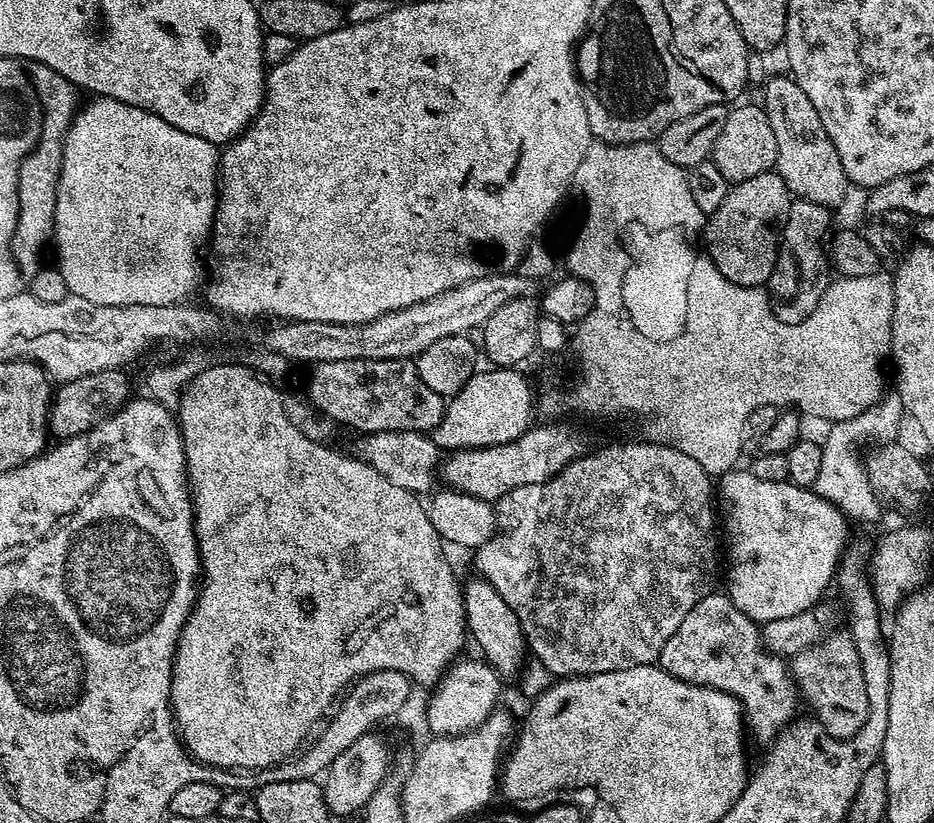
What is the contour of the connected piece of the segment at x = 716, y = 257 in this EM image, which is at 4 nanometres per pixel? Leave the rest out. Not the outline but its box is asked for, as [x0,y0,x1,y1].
[702,170,793,288]

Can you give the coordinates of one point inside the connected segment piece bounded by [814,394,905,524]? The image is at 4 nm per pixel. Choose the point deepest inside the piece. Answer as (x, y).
(843, 480)

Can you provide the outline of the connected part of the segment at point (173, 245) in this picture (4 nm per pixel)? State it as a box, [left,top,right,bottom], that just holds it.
[54,112,218,306]

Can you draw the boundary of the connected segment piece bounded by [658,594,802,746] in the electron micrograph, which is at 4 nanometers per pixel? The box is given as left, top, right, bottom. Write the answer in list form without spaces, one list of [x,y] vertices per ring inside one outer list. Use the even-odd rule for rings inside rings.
[[[713,594],[702,598],[682,618],[682,626],[670,634],[666,646],[662,646],[662,654],[658,661],[659,667],[665,668],[674,678],[682,682],[690,682],[698,686],[706,686],[714,690],[722,690],[730,694],[744,709],[744,719],[749,733],[756,735],[756,740],[764,746],[771,745],[777,734],[785,726],[797,719],[796,707],[802,704],[802,695],[792,678],[789,665],[781,657],[771,653],[764,647],[764,640],[760,636],[761,625],[751,620],[726,594]]]

